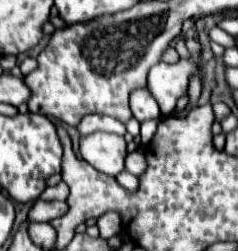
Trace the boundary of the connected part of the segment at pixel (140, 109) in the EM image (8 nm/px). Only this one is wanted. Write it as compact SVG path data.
M135 89L131 93L131 111L133 111L133 117L141 123L149 119L157 119L161 115L157 101L151 97L147 89Z

